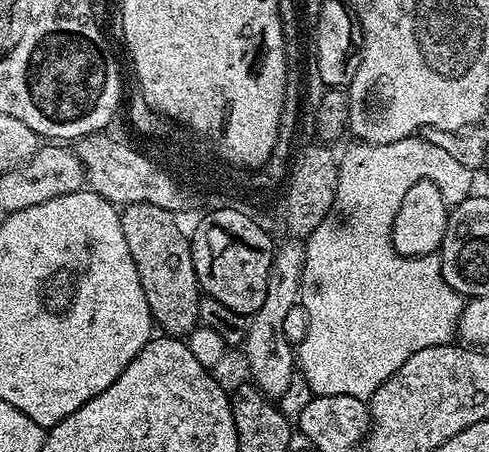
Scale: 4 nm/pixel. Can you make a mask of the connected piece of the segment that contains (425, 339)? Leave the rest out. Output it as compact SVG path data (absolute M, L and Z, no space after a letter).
M410 137L390 143L357 141L354 144L354 147L345 156L343 154L340 156L337 164L335 201L331 205L327 217L323 217L319 227L311 232L304 244L305 264L302 265L299 303L301 307L305 306L305 315L309 318L309 324L305 327L305 336L302 337L301 344L296 344L295 363L299 368L300 378L305 379L314 395L346 395L347 397L368 400L375 393L375 389L379 389L379 385L383 385L383 381L387 381L387 377L391 377L391 373L395 373L395 369L399 369L399 365L403 365L403 361L407 361L407 357L411 357L411 353L419 353L419 349L438 347L449 343L457 335L457 322L465 308L466 296L460 295L458 291L451 289L451 285L447 285L447 281L443 281L441 261L436 254L401 255L395 250L393 247L393 222L395 221L395 213L399 209L399 201L403 201L403 193L407 193L407 189L411 189L411 185L415 181L465 179L470 177L471 170L462 162L455 161L455 158L451 157L446 149L439 149L439 146L433 145L424 137Z

